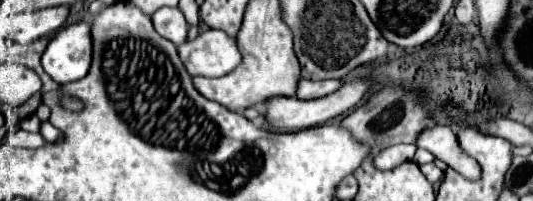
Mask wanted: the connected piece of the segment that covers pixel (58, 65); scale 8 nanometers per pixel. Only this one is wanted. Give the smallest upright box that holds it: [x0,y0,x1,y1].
[41,21,91,85]

